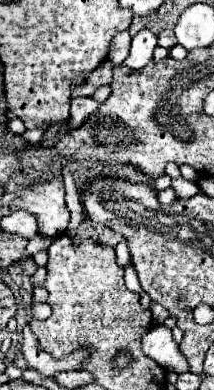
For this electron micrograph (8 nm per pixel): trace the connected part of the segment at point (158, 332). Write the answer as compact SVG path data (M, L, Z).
M162 324L152 326L148 330L148 334L142 338L141 348L146 356L158 362L166 370L174 370L178 374L188 370L188 362L186 362L184 354L180 352L178 344L174 342L172 330Z

